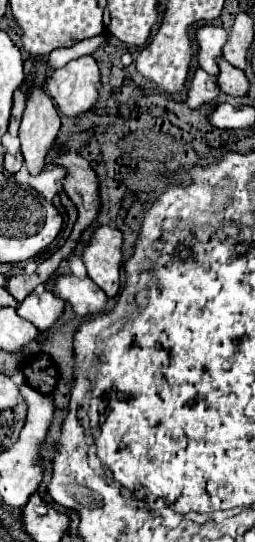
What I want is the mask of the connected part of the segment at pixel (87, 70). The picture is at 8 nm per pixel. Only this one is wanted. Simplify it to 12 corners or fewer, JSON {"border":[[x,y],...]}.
{"border":[[92,56],[56,68],[46,90],[62,114],[96,104],[100,70]]}

